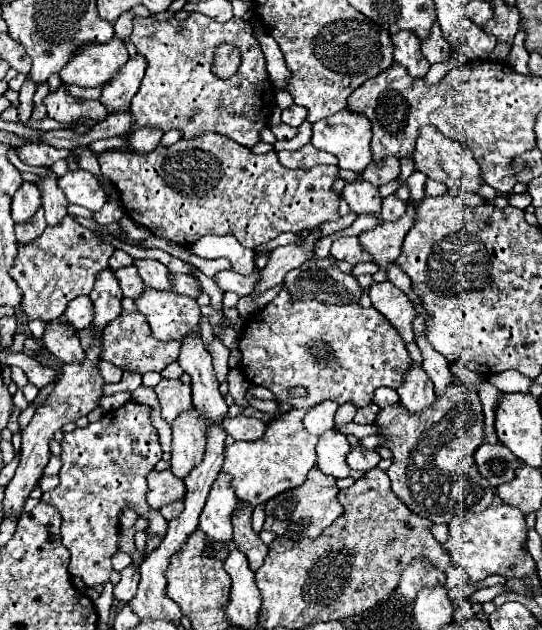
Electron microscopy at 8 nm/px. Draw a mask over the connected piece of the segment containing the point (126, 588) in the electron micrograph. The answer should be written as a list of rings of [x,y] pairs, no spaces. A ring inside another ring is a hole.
[[[126,567],[120,572],[120,583],[114,587],[114,599],[128,603],[136,595],[140,581],[140,572],[136,567]]]

